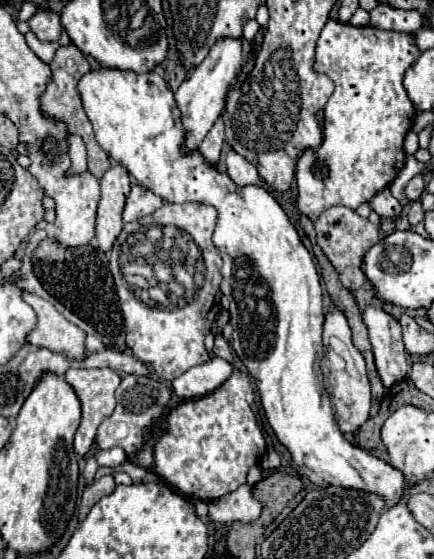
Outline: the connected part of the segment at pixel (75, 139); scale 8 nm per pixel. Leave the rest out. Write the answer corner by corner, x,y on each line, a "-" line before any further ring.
70,134
68,136
68,154
70,154
70,170
66,172
68,176
78,176
86,170
86,148
84,148
84,142
80,136
74,136

